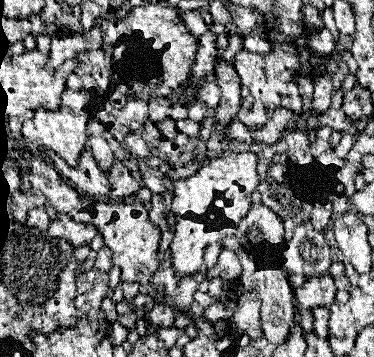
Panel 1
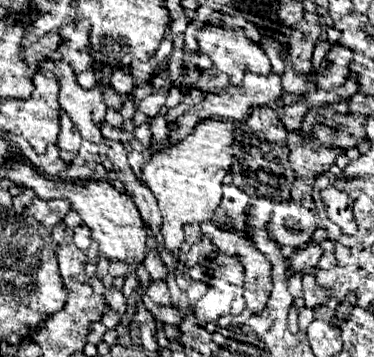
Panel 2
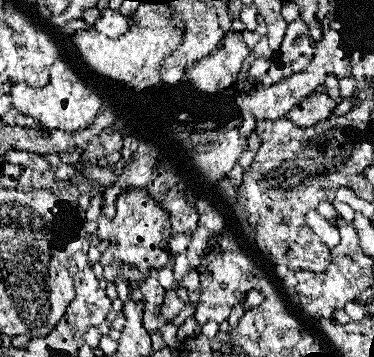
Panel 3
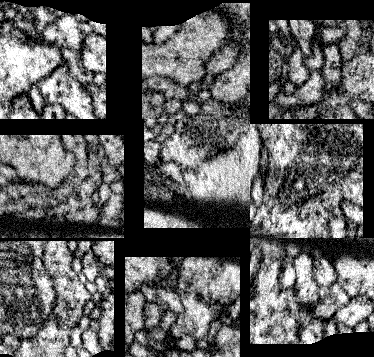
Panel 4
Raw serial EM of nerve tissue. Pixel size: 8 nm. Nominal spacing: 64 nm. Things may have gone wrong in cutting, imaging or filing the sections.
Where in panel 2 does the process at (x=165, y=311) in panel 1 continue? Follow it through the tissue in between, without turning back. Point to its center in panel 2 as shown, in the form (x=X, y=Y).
(x=160, y=292)

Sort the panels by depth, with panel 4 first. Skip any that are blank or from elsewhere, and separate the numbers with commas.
4, 3, 2, 1

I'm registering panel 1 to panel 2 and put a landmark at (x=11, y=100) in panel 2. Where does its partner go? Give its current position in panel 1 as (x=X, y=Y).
(x=42, y=110)

